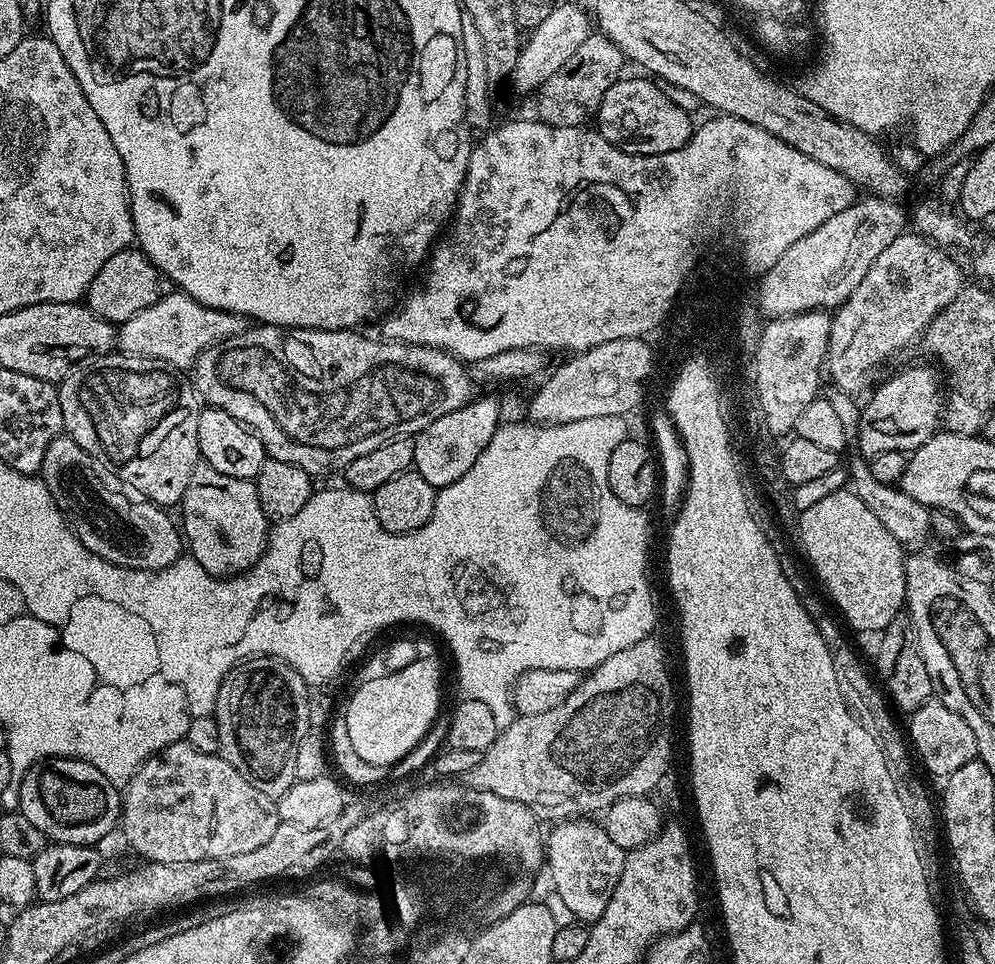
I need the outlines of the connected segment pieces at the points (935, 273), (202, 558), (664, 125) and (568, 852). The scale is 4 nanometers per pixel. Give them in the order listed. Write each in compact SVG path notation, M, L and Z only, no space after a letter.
M919 234L894 238L894 242L890 242L890 246L886 246L886 250L878 254L878 258L874 258L874 266L866 270L866 278L858 282L854 294L850 294L850 298L846 298L846 302L835 309L828 335L826 372L827 375L828 372L832 375L839 391L849 394L867 393L873 387L872 375L875 374L876 367L887 356L902 351L907 344L912 344L915 340L917 343L931 326L932 319L946 306L950 306L954 298L958 298L958 294L966 286L964 272L960 269L959 262L944 252L947 251L941 245L933 244Z
M196 464L190 482L186 482L178 511L184 515L182 536L187 551L212 576L227 578L247 572L268 547L270 521L262 510L262 502L258 502L258 490L251 480L230 478L230 474L218 474L209 464Z
M621 78L612 83L610 90L606 90L594 117L600 136L606 138L606 142L635 156L666 154L670 150L686 146L694 131L693 117L682 110L682 106L674 106L674 102L666 98L659 83L648 78L643 79Z
M569 818L551 825L552 833L546 836L546 869L552 875L551 887L558 894L560 903L570 910L573 917L580 922L595 922L600 919L602 910L606 910L606 902L614 894L618 886L618 878L622 878L625 849L619 848L610 840L607 830L592 818Z

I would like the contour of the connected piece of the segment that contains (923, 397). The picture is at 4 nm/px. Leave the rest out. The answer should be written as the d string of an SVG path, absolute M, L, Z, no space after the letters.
M924 364L904 368L867 397L868 405L865 403L860 409L860 429L854 437L858 442L857 453L861 457L871 460L886 452L910 454L936 435L942 424L946 396L942 391L941 373L932 368Z

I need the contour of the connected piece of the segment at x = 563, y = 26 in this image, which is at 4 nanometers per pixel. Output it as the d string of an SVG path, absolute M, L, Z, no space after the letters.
M557 3L550 14L542 18L540 25L527 33L510 77L510 85L512 84L514 91L535 93L546 82L546 78L555 74L574 55L574 50L578 50L578 46L586 42L594 24L589 13L585 9L584 12L576 4Z

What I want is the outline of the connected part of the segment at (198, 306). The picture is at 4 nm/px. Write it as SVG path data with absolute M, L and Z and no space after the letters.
M172 290L169 296L168 293L161 295L160 300L154 302L154 306L138 310L134 318L119 325L115 347L129 356L165 360L177 370L188 370L210 346L237 336L245 327L245 317L202 306L202 302L190 298L185 292Z

